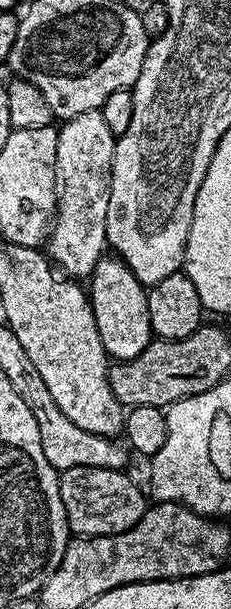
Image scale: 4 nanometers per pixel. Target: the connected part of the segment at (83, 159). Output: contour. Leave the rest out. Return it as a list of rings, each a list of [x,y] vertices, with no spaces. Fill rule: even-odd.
[[[100,111],[79,114],[64,121],[57,134],[57,214],[47,237],[47,255],[70,278],[92,277],[95,266],[106,255],[107,206],[111,202],[113,173],[113,131],[103,122]]]

